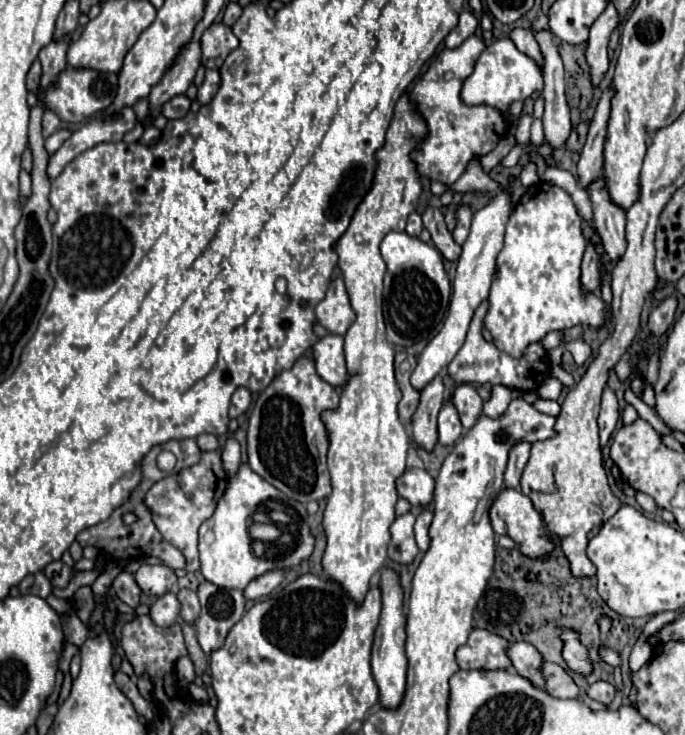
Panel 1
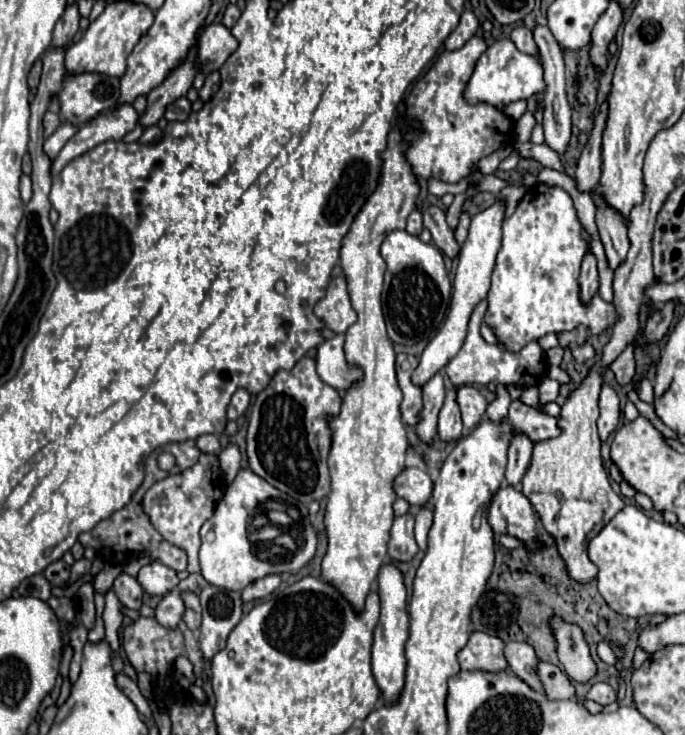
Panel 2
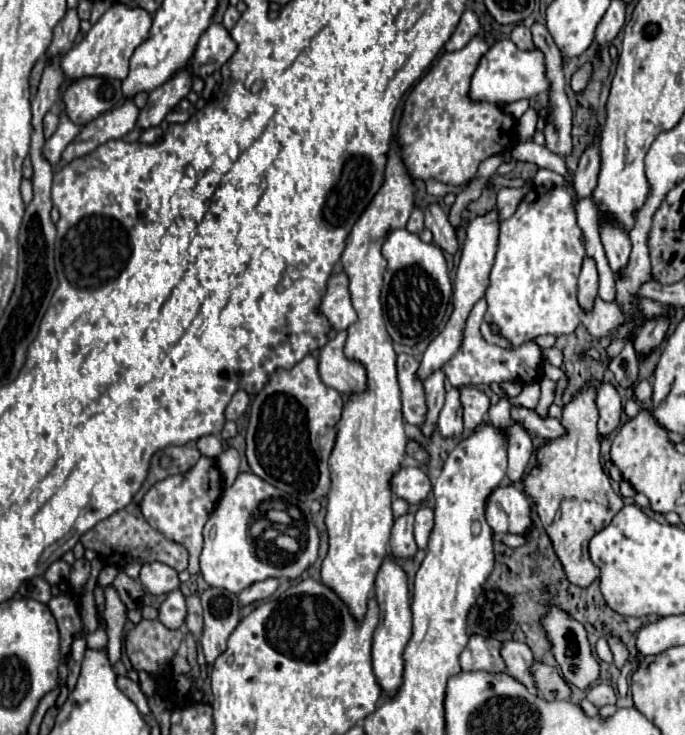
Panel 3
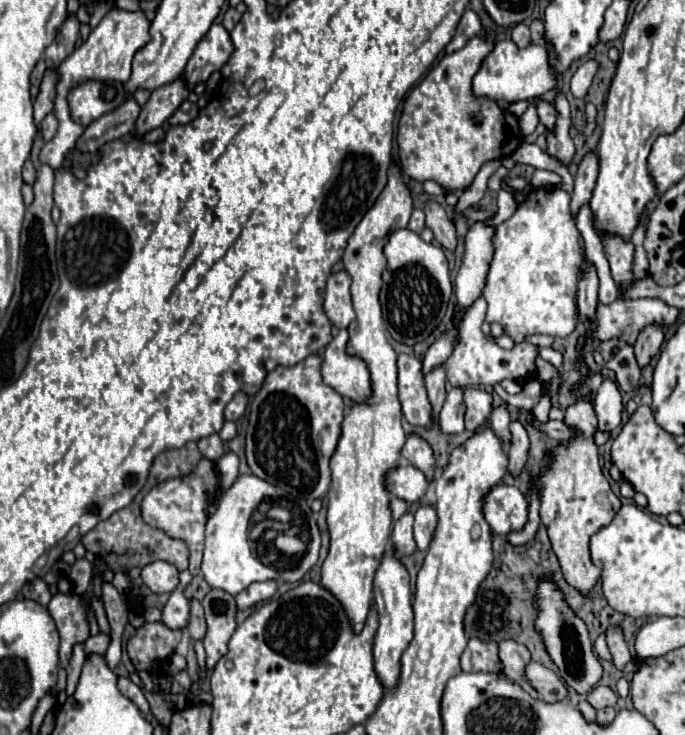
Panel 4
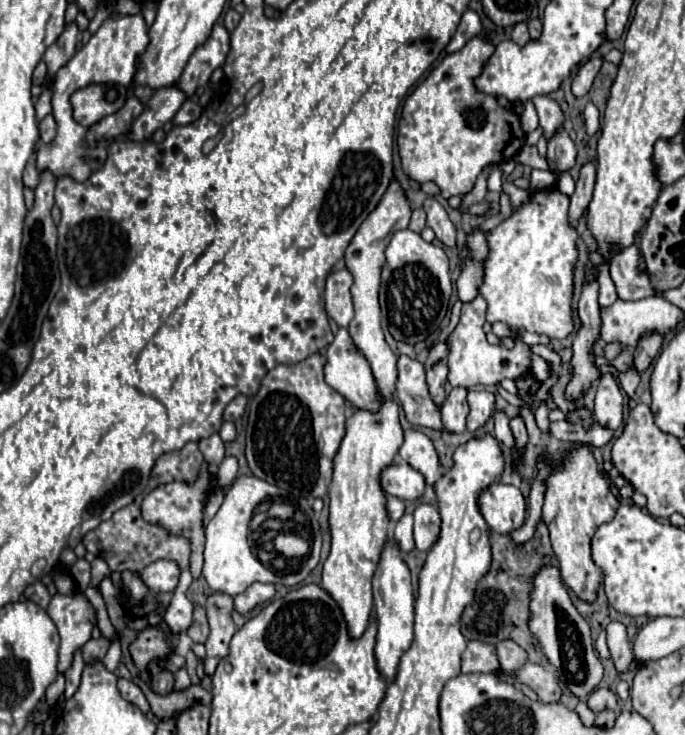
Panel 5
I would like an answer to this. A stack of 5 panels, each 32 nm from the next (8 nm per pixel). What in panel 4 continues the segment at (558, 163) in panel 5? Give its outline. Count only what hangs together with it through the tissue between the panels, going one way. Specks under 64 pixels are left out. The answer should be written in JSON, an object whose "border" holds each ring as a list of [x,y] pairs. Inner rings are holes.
{"border":[[[558,96],[556,98],[556,108],[558,108],[558,122],[556,122],[556,128],[552,132],[546,134],[548,138],[548,154],[558,158],[564,166],[572,164],[574,160],[574,142],[568,134],[570,130],[570,108],[568,108],[568,100],[564,96]]]}

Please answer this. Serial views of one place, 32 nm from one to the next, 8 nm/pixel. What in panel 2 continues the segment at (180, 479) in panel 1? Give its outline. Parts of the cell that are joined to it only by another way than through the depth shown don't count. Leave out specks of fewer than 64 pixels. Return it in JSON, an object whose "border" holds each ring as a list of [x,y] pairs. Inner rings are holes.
{"border":[[[202,454],[200,460],[180,472],[180,474],[170,474],[168,478],[156,482],[144,496],[142,500],[142,508],[148,514],[152,526],[172,544],[180,546],[186,550],[188,554],[188,572],[200,572],[198,566],[198,552],[200,552],[200,528],[202,524],[212,516],[220,496],[224,494],[224,480],[220,474],[220,466],[218,466],[218,458],[210,456],[210,454]]]}

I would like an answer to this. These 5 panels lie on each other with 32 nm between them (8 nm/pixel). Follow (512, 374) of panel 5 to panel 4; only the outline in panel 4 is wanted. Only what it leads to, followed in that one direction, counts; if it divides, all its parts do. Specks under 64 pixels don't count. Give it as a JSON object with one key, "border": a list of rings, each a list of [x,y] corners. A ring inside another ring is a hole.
{"border":[[[478,298],[470,308],[464,310],[464,316],[462,316],[462,320],[458,324],[458,332],[456,332],[454,352],[444,362],[448,382],[458,388],[468,388],[468,386],[494,386],[494,384],[502,382],[504,378],[510,378],[510,380],[534,378],[536,348],[528,342],[522,342],[520,348],[514,348],[514,350],[504,350],[498,344],[490,344],[488,338],[482,334],[484,316],[486,316],[484,298]]]}

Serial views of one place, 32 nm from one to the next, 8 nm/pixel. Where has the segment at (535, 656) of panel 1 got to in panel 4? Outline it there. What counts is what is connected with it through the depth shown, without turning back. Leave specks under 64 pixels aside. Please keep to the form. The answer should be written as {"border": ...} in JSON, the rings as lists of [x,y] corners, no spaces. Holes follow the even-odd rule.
{"border":[[[502,640],[502,642],[498,644],[498,650],[500,650],[502,672],[504,672],[510,680],[514,680],[522,690],[526,690],[532,698],[536,698],[534,688],[522,678],[524,666],[530,662],[530,652],[528,652],[522,644],[516,644],[514,640]]]}

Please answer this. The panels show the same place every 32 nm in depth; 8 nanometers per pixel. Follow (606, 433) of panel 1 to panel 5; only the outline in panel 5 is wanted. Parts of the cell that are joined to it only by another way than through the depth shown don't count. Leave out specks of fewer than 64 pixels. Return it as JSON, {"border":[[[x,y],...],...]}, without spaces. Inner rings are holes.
{"border":[[[602,374],[598,390],[596,390],[596,400],[594,400],[594,416],[596,422],[606,426],[606,428],[620,428],[624,422],[622,414],[622,394],[618,380],[612,374]]]}

